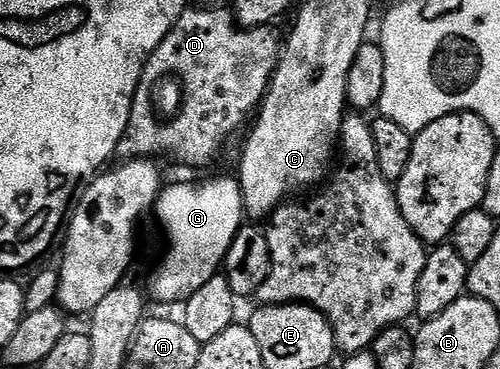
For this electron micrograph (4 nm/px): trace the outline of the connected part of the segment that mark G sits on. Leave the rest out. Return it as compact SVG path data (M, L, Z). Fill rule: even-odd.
M231 177L231 179L210 179L207 181L207 183L196 184L195 187L193 187L193 185L190 183L174 183L171 185L171 187L170 184L163 186L161 193L158 194L158 201L156 204L156 216L157 215L159 221L162 222L163 229L166 230L166 239L168 242L170 242L170 248L168 248L166 251L166 260L163 261L162 268L160 268L159 271L156 272L154 275L154 284L151 285L150 287L151 292L149 291L149 294L152 296L152 299L153 299L152 294L154 294L154 299L158 303L178 303L178 305L182 305L185 304L187 299L190 299L192 297L192 293L196 293L196 289L200 289L200 285L204 285L204 281L208 281L209 279L211 279L212 276L219 274L220 268L226 262L226 254L228 253L228 249L232 245L232 241L236 237L236 233L238 232L238 230L240 230L240 228L242 228L242 226L244 226L244 208L242 206L242 184L241 182L239 182L237 178Z

